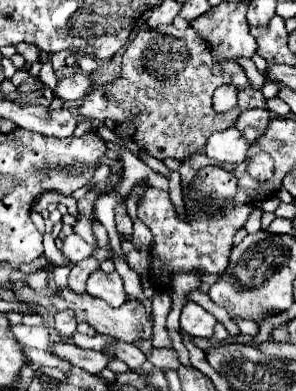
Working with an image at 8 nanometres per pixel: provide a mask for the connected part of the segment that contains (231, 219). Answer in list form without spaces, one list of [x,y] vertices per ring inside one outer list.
[[[150,188],[142,202],[138,204],[138,218],[150,228],[154,242],[152,242],[152,278],[156,286],[168,286],[170,276],[174,272],[192,272],[202,270],[206,274],[224,274],[228,268],[228,258],[232,250],[234,234],[246,224],[252,212],[250,204],[228,208],[226,212],[206,214],[198,212],[194,218],[178,220],[174,206],[170,202],[168,192]]]

